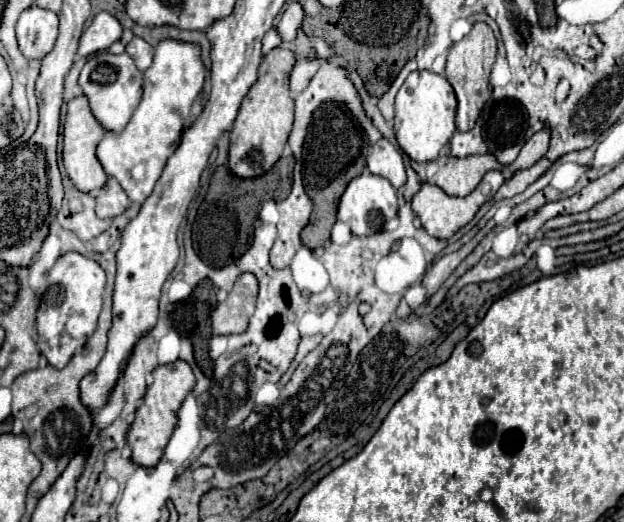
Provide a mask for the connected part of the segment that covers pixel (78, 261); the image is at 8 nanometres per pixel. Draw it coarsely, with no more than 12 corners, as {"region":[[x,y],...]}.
{"region":[[80,253],[46,275],[38,349],[64,369],[96,331],[104,269]]}

